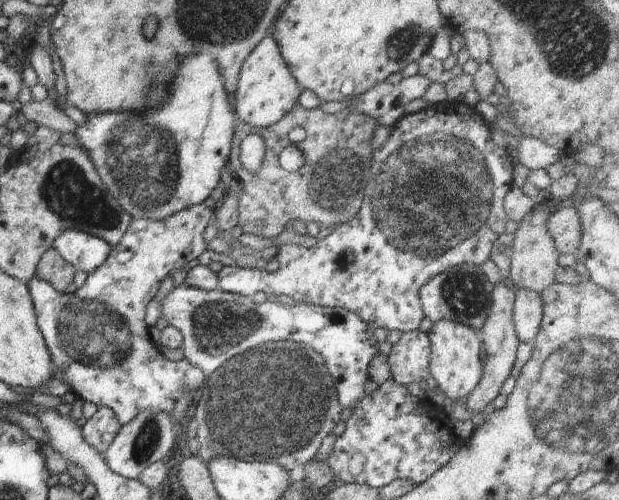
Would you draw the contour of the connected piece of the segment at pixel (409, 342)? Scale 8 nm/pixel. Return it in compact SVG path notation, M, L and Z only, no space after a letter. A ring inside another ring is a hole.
M419 329L402 332L401 337L393 343L387 362L390 367L390 379L403 386L408 383L420 383L429 376L429 357L431 343L428 334Z

